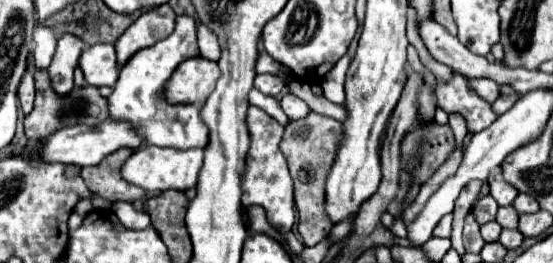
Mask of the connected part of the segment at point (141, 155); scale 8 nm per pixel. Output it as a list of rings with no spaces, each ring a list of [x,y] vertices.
[[[145,145],[139,151],[135,151],[121,167],[121,175],[127,183],[133,183],[145,191],[187,191],[197,183],[199,169],[203,165],[203,149],[175,149],[175,147],[157,147],[157,145]]]

